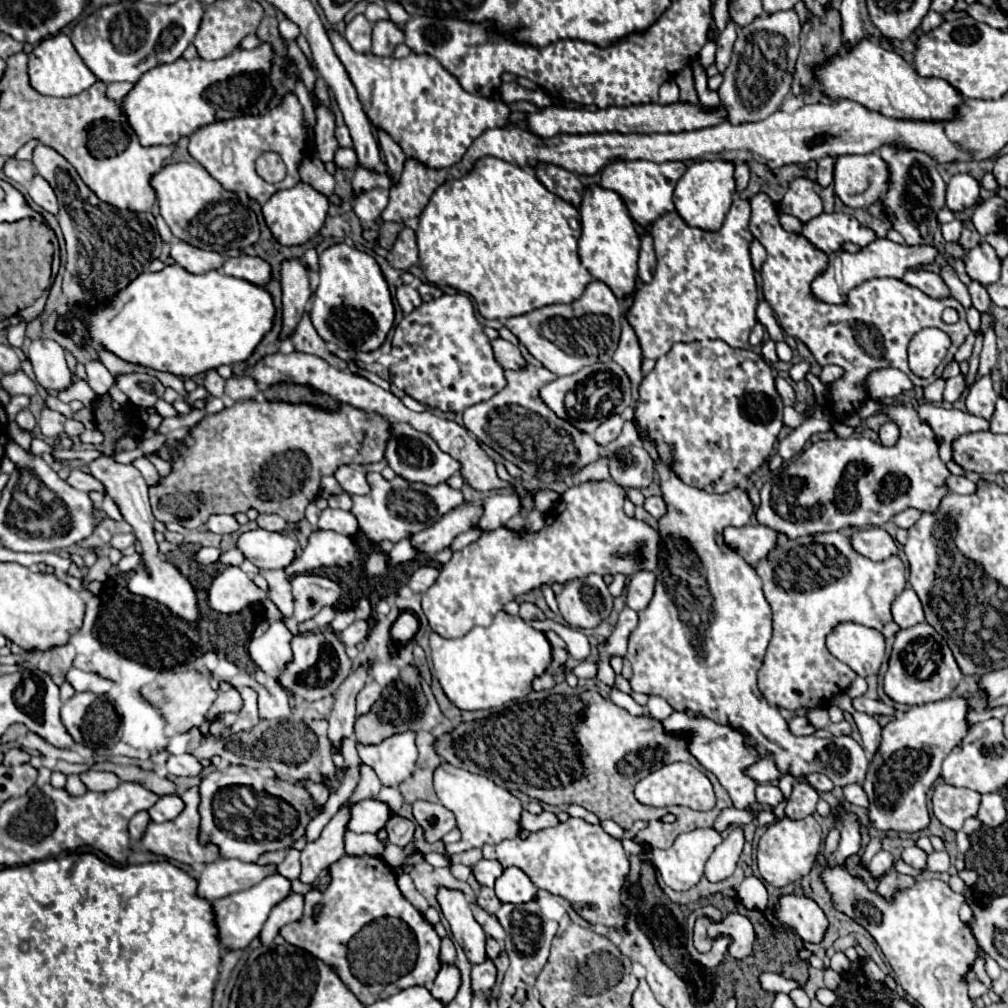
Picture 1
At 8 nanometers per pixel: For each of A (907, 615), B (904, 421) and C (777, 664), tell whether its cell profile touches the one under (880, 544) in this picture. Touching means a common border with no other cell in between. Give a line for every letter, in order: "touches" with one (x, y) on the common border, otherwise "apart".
A: apart
B: touches (868, 526)
C: touches (864, 555)

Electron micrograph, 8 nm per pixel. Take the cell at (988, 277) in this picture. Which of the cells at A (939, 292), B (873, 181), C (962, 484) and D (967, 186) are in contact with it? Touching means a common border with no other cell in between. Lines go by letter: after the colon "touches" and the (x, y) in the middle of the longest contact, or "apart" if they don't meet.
A: apart
B: apart
C: apart
D: apart

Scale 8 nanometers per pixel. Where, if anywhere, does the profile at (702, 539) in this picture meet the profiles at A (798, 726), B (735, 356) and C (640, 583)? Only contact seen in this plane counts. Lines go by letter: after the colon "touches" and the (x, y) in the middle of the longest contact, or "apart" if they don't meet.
A: touches (795, 734)
B: touches (679, 476)
C: touches (652, 595)

